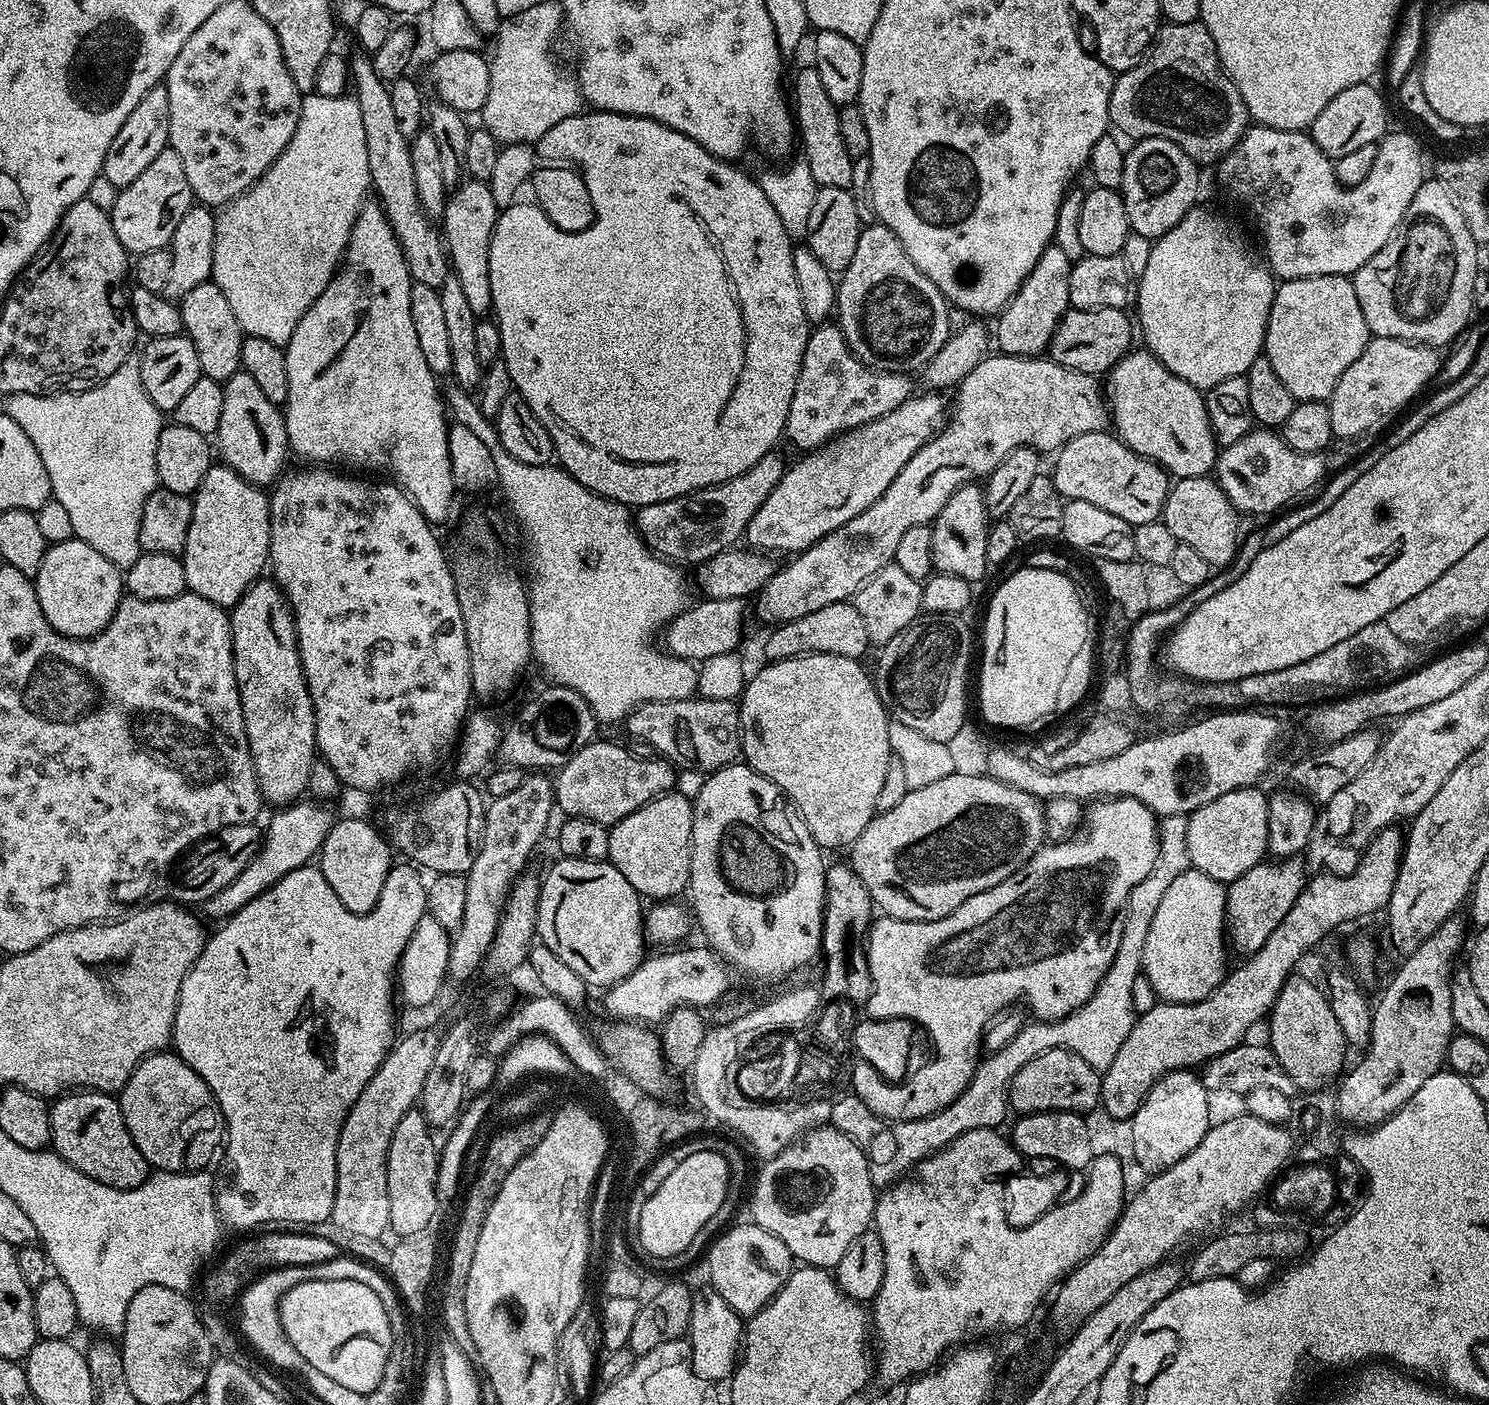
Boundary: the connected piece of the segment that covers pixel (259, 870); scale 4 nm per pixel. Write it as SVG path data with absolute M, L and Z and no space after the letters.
M301 798L294 804L281 807L272 816L272 821L265 827L262 832L262 843L258 854L248 863L246 870L230 882L230 886L223 888L214 898L205 900L202 905L202 912L205 917L223 922L228 917L234 915L242 906L246 906L258 894L262 894L270 886L274 886L286 874L294 870L303 868L313 863L314 857L319 853L326 834L330 834L334 823L331 807L325 806L320 802L313 802L308 798Z

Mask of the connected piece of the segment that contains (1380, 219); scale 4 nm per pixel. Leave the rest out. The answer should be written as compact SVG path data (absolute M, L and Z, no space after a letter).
M1249 127L1244 137L1225 154L1223 160L1219 161L1220 184L1260 223L1260 232L1264 235L1265 253L1263 252L1263 255L1266 257L1266 263L1271 268L1273 276L1281 281L1306 278L1307 276L1351 277L1352 273L1357 272L1362 266L1366 266L1366 262L1370 262L1370 258L1374 258L1374 254L1378 254L1378 250L1382 250L1382 246L1386 246L1386 242L1392 237L1396 232L1397 226L1402 222L1410 202L1414 202L1414 194L1418 194L1418 190L1423 186L1426 173L1424 173L1424 156L1420 153L1420 144L1408 132L1389 131L1384 139L1376 144L1378 156L1374 158L1374 166L1370 169L1370 174L1366 174L1366 182L1358 182L1358 186L1353 188L1341 188L1339 186L1331 186L1332 188L1308 188L1308 148L1310 152L1310 144L1307 139L1304 139L1305 141L1300 139L1304 138L1294 139L1293 133L1279 132L1277 128Z

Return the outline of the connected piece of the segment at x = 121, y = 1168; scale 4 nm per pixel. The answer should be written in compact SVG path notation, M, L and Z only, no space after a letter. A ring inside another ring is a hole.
M91 1090L61 1094L51 1101L50 1126L51 1147L66 1162L70 1162L70 1166L82 1170L82 1174L118 1190L137 1188L148 1180L150 1166L146 1158L142 1158L138 1146L134 1146L130 1130L126 1130L120 1101L115 1095Z

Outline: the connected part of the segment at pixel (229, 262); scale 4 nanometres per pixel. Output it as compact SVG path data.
M308 94L300 101L300 117L294 130L294 138L278 154L278 158L268 167L263 177L256 181L251 188L246 189L230 204L223 205L216 216L216 237L214 238L214 266L210 277L211 283L226 294L226 302L230 302L230 310L234 310L234 318L238 318L241 333L266 338L266 342L274 342L281 346L287 345L294 334L302 314L316 301L318 294L326 290L330 278L336 273L340 261L344 258L344 247L350 239L350 230L354 226L357 214L365 203L364 195L370 192L370 177L368 174L368 159L366 158L366 130L362 127L362 110L358 110L358 102L348 94L326 98Z

